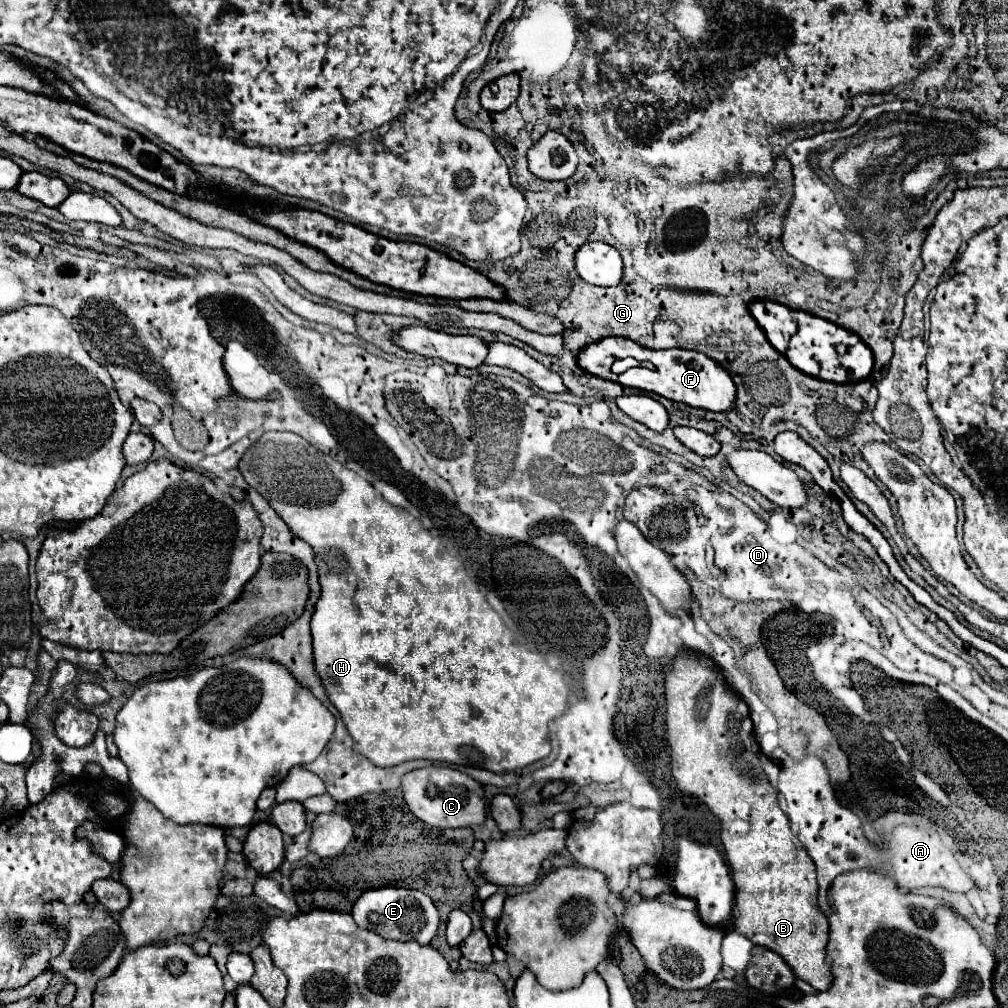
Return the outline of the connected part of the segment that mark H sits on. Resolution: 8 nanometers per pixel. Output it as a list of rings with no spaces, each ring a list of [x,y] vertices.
[[[268,431],[258,441],[256,449],[254,447],[248,449],[248,453],[240,459],[238,469],[244,475],[246,483],[270,503],[270,507],[278,513],[278,517],[288,525],[292,535],[306,541],[316,555],[318,581],[320,581],[322,593],[320,593],[320,599],[316,601],[312,621],[310,621],[312,647],[314,647],[314,669],[322,679],[322,685],[326,689],[330,703],[340,711],[340,717],[356,743],[354,751],[364,755],[378,767],[392,767],[392,765],[400,765],[412,759],[430,759],[430,761],[446,761],[446,763],[456,763],[456,765],[482,767],[494,773],[508,773],[508,771],[526,767],[538,759],[548,757],[550,753],[548,721],[562,715],[568,703],[568,685],[562,673],[548,667],[540,653],[528,651],[526,647],[522,647],[520,643],[512,639],[512,631],[504,625],[500,615],[488,605],[486,597],[478,589],[478,583],[466,575],[466,571],[462,569],[464,565],[442,547],[440,539],[432,537],[424,529],[416,507],[413,512],[410,512],[402,507],[390,505],[380,495],[373,483],[368,483],[358,473],[346,469],[332,457],[320,455],[320,453],[316,453],[316,457],[314,455],[308,457],[306,453],[300,453],[300,449],[306,449],[304,445],[308,447],[308,443],[296,433]]]

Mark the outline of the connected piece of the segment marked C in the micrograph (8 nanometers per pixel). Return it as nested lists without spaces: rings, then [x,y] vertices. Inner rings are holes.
[[[426,767],[414,769],[402,777],[402,797],[408,809],[424,823],[436,829],[448,827],[472,827],[482,825],[486,819],[484,789],[470,775],[464,775],[452,767]]]

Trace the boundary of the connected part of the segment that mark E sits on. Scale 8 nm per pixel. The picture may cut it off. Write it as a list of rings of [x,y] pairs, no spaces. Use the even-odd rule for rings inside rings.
[[[380,887],[366,891],[352,907],[352,917],[360,929],[378,933],[384,939],[392,941],[418,941],[420,945],[430,945],[430,941],[436,937],[440,917],[438,909],[422,891],[410,891],[402,887]]]

